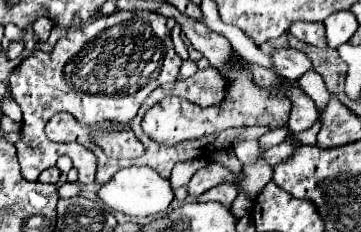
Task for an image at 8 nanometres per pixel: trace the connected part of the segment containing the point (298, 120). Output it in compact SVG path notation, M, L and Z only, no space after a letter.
M284 89L284 91L292 101L292 113L290 113L290 121L288 121L290 131L298 133L298 131L310 129L318 117L314 101L302 89Z

